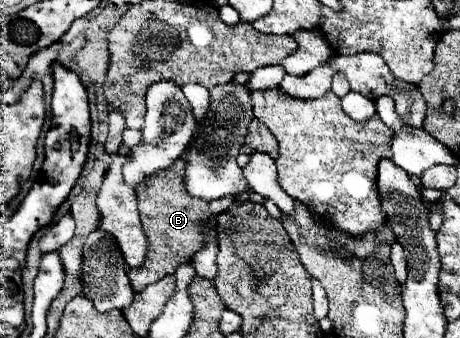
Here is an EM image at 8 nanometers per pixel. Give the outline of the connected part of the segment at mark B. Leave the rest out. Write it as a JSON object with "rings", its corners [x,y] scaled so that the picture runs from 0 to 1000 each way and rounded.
{"rings":[[[389,467],[372,497],[337,509],[337,521],[324,521],[324,550],[298,562],[298,592],[302,592],[302,639],[311,680],[324,704],[324,746],[320,769],[311,775],[307,793],[285,793],[280,799],[280,828],[289,840],[289,858],[302,864],[320,840],[346,834],[350,822],[380,811],[380,793],[415,775],[424,746],[433,746],[446,728],[446,657],[459,639],[472,639],[489,627],[511,586],[489,580],[467,598],[441,598],[407,580],[402,544],[398,544],[398,491],[402,479]]]}

